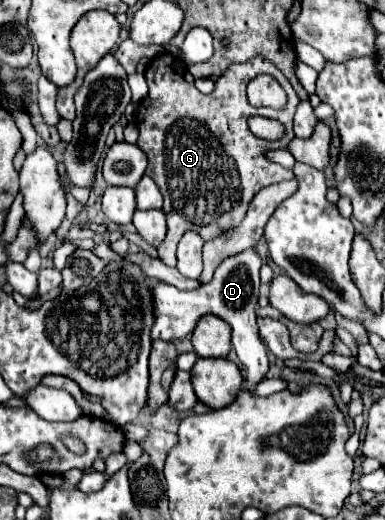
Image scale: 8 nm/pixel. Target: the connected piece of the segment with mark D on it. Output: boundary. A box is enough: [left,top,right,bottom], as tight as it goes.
[152,250,270,390]

